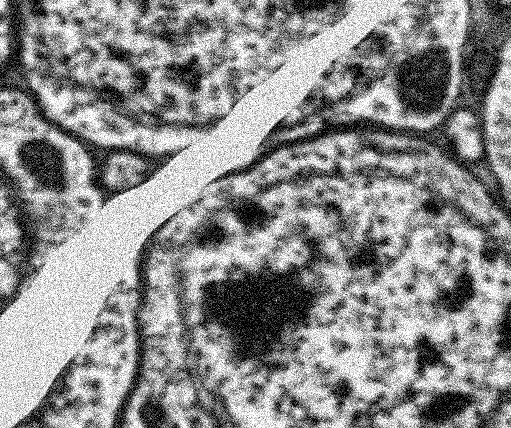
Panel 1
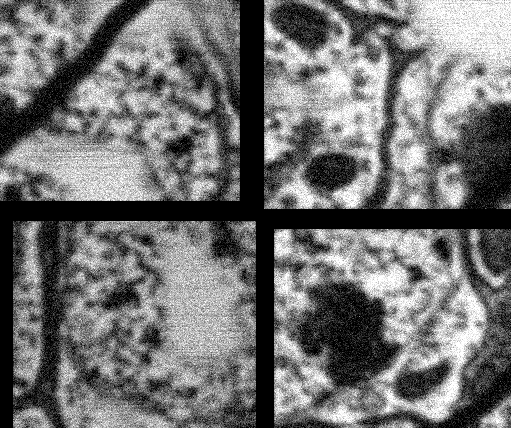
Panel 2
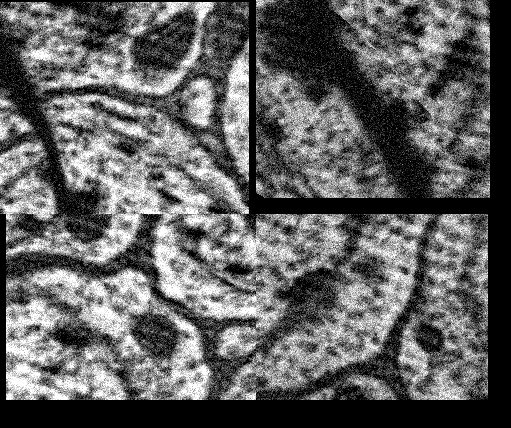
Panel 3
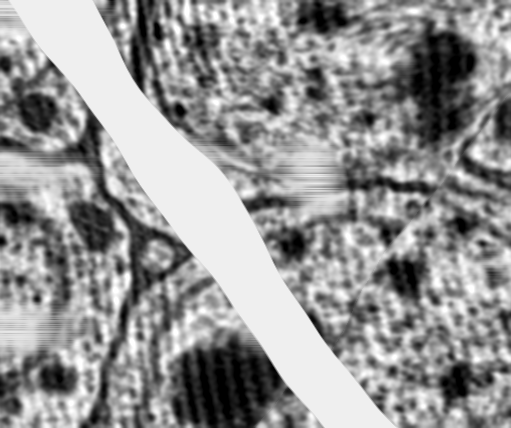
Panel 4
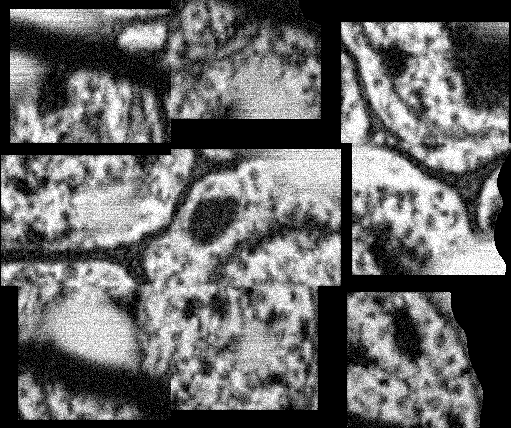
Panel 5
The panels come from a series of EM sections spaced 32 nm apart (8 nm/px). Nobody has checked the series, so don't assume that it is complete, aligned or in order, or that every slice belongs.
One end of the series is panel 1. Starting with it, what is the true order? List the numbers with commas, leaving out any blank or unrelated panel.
1, 5, 3, 4, 2

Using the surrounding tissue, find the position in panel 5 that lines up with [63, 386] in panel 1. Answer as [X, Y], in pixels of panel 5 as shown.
[399, 232]

